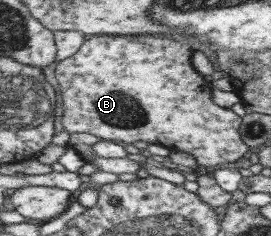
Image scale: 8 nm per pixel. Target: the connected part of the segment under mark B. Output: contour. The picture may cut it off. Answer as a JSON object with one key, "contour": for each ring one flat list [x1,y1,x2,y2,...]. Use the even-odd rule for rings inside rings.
{"contour":[[92,35,85,39,85,42,79,47,79,50,62,61,56,61,55,77,61,87,61,94,63,98,64,112,62,115,62,125,64,130,69,133,87,133,93,134,100,138,100,140,110,140,120,142,121,144,133,144,137,140,143,140,147,144,160,144,170,150,178,150,192,154,196,158,197,165,208,168,209,166,229,166,238,165,239,161,249,146,243,142,240,135,240,126,242,124,242,117,237,115,229,108,221,108,216,105,212,99,212,84,210,80,200,76,193,68,191,62,191,55,193,48,187,42,183,42,181,37,170,38,169,36,155,35]]}

